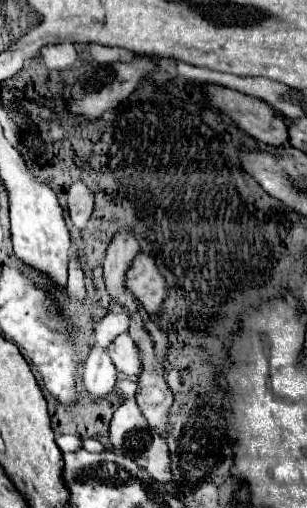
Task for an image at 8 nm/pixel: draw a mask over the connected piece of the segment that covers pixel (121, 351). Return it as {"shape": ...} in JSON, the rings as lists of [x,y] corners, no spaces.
{"shape":[[[127,333],[113,339],[109,345],[109,357],[125,375],[137,375],[141,369],[141,353]]]}

